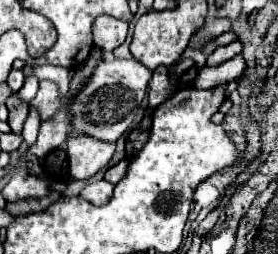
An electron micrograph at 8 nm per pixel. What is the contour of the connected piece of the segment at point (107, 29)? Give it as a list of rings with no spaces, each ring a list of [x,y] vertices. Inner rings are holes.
[[[99,16],[93,22],[93,42],[103,50],[113,50],[125,42],[127,22],[113,16]]]

